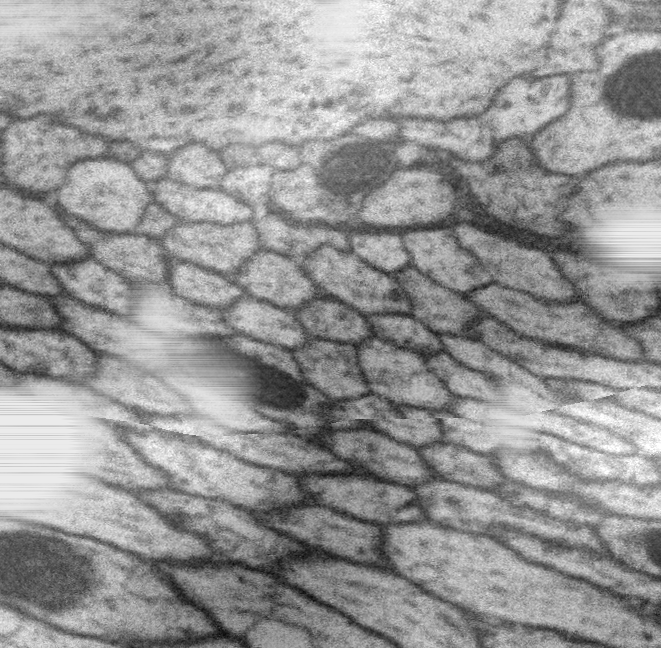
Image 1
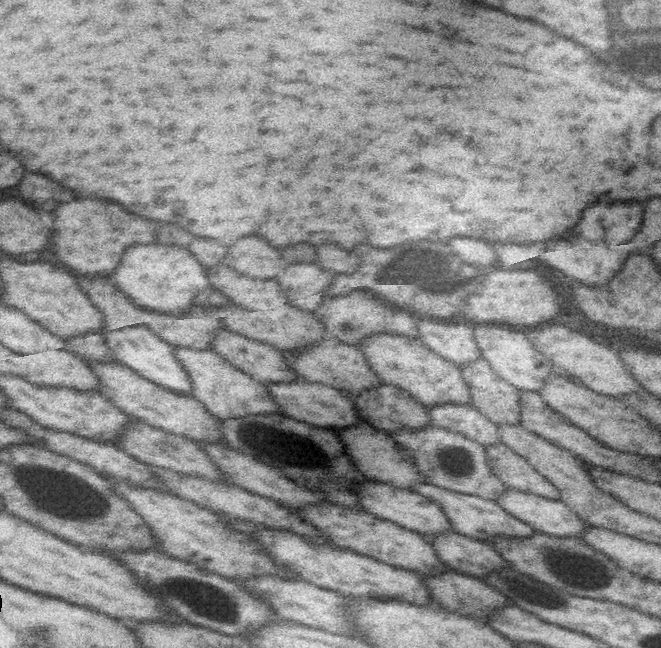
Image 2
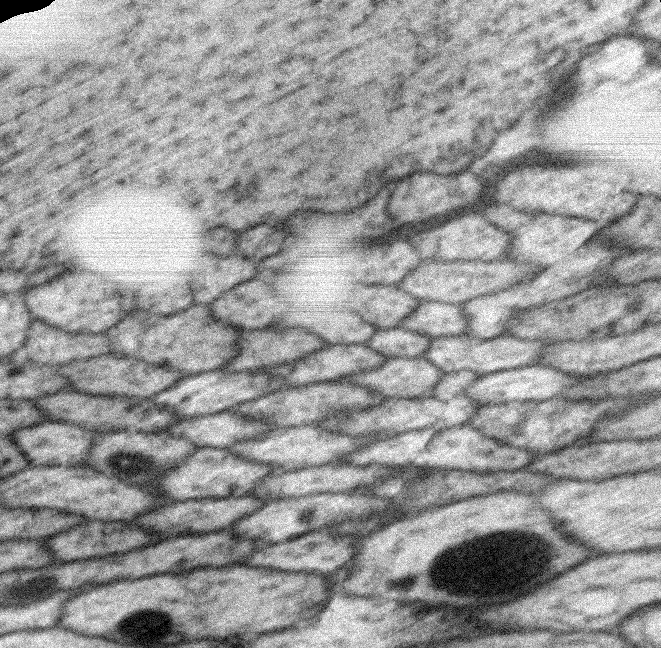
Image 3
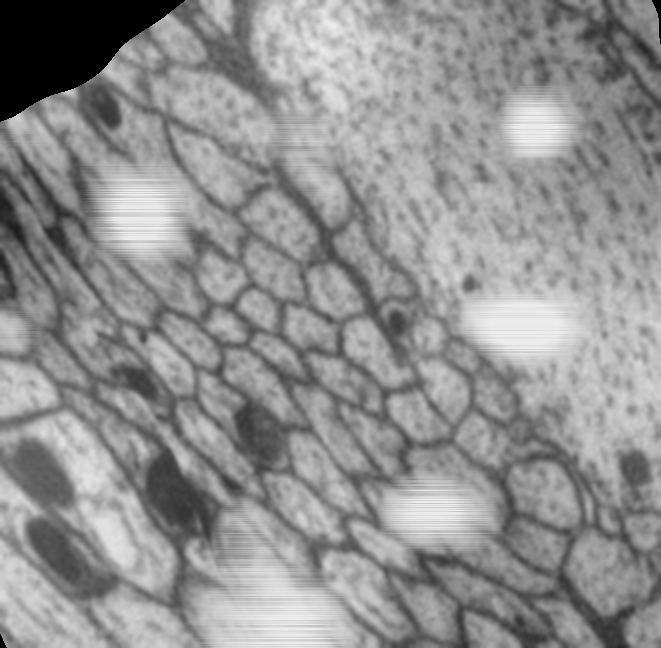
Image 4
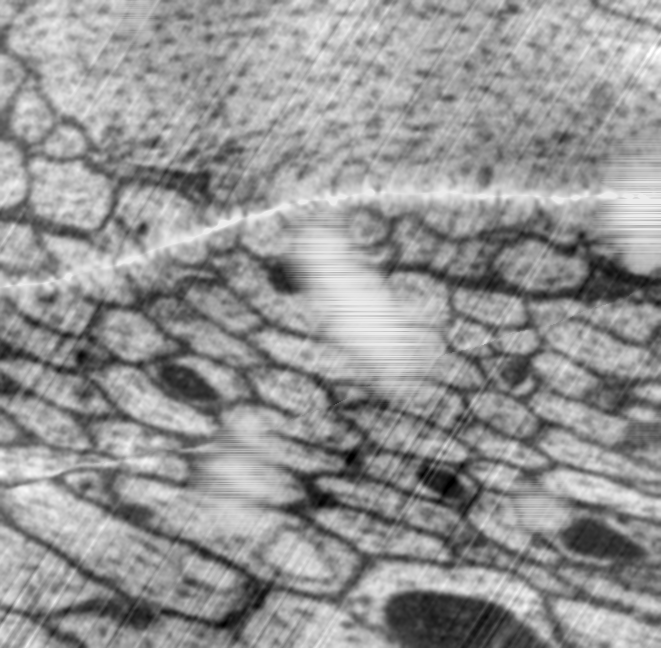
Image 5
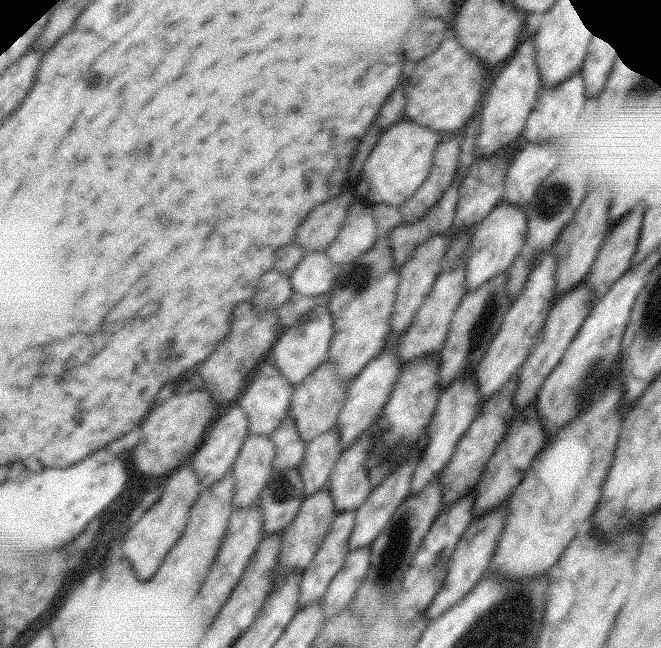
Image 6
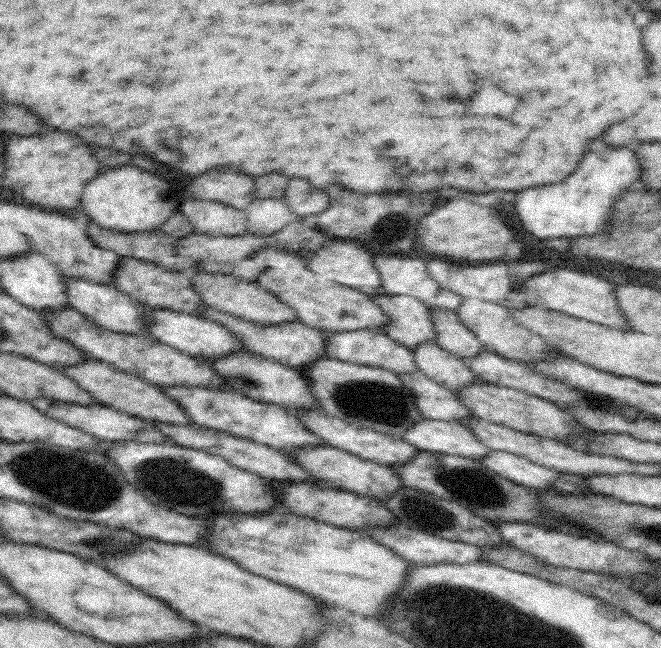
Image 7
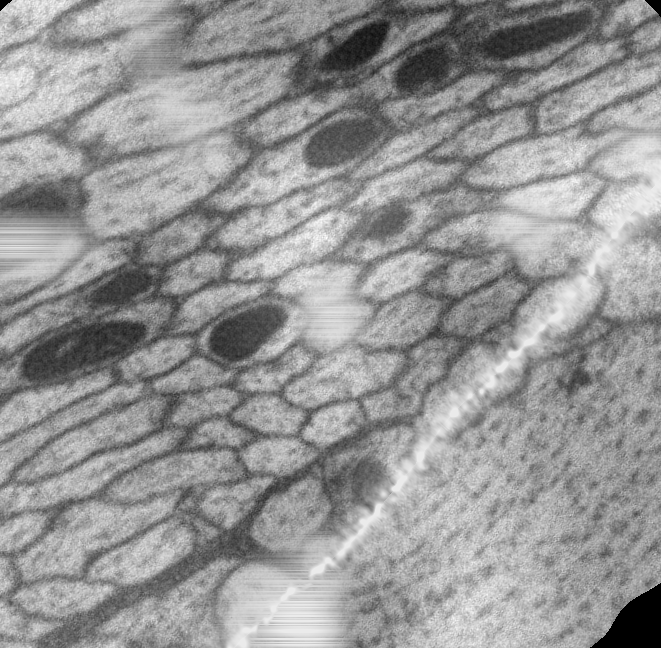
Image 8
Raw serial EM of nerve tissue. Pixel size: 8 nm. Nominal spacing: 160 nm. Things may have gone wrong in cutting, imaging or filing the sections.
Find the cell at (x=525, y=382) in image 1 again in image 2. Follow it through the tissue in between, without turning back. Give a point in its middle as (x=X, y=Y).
(x=560, y=468)

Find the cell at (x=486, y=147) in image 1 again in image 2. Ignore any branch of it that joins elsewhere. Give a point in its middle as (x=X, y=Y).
(x=593, y=260)

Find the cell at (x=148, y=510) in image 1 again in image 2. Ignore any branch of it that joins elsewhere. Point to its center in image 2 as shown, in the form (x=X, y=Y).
(x=19, y=553)

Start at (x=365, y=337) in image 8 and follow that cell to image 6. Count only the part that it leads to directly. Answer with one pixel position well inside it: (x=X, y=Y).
(x=418, y=275)

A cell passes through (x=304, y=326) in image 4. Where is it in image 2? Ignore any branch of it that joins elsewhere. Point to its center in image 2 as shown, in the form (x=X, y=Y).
(x=611, y=422)

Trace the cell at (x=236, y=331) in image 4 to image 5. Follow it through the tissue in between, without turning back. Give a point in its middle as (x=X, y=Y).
(x=612, y=430)

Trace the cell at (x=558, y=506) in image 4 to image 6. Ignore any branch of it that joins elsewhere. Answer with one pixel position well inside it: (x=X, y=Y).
(x=397, y=167)

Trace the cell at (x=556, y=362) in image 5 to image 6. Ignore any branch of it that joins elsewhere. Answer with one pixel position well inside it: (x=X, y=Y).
(x=244, y=533)

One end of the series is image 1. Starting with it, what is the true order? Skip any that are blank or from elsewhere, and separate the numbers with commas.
1, 2, 8, 7, 6, 5, 3, 4

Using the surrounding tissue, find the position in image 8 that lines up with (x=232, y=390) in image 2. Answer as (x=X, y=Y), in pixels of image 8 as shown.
(x=435, y=242)

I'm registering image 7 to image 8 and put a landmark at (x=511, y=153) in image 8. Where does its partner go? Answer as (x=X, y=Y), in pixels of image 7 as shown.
(x=74, y=363)

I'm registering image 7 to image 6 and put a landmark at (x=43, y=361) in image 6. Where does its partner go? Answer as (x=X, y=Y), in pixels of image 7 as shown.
(x=525, y=90)

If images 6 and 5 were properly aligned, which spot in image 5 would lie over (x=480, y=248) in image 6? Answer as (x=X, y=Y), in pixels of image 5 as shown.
(x=179, y=339)

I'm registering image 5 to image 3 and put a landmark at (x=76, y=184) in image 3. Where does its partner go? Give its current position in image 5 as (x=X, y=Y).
(x=211, y=99)

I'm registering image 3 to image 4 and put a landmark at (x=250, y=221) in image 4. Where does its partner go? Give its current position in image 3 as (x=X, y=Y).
(x=473, y=259)

